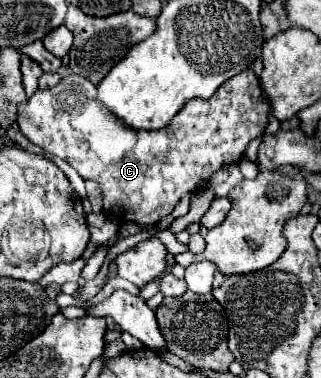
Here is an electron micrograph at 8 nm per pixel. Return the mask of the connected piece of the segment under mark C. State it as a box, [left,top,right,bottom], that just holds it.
[18,70,268,224]

